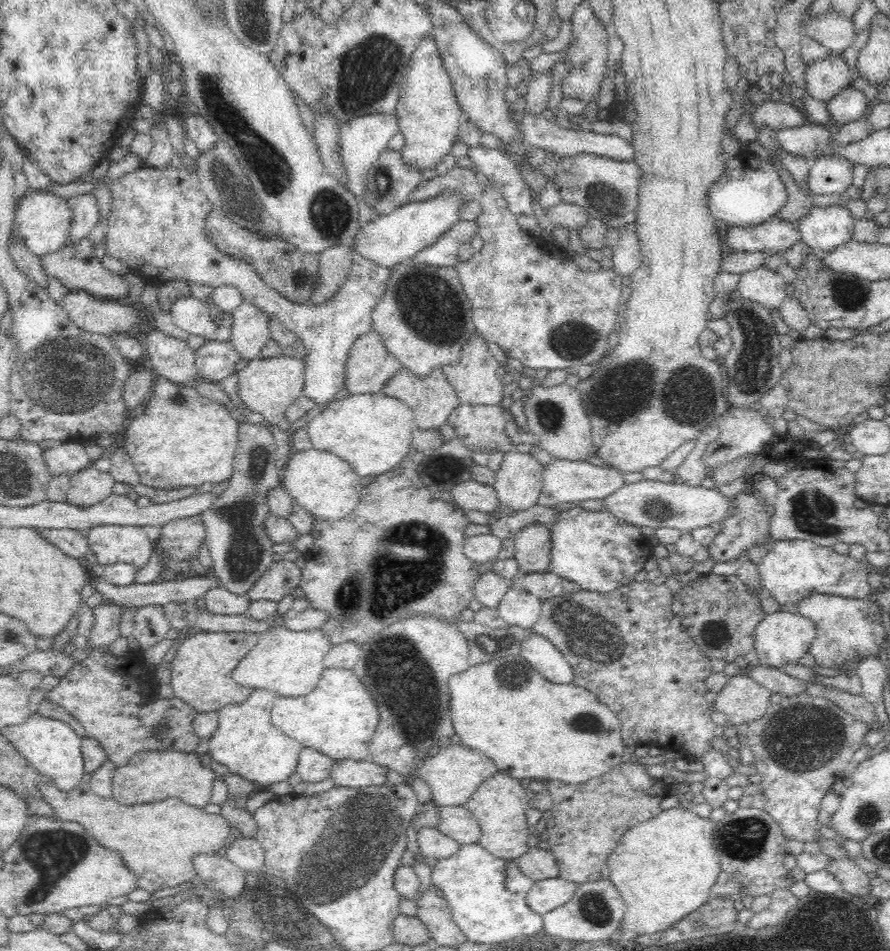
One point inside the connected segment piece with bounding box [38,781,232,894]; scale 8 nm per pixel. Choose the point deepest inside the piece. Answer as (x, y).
(157, 841)

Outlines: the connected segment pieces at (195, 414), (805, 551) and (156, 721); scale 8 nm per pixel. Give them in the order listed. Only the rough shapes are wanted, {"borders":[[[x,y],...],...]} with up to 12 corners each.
{"borders":[[[162,377],[123,445],[158,490],[233,473],[238,422]],[[809,540],[757,564],[781,606],[814,593],[866,599],[861,561]],[[94,649],[44,693],[117,768],[192,754],[198,714]]]}

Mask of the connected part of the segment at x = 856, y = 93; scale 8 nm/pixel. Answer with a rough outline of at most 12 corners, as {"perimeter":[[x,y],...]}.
{"perimeter":[[852,87],[826,102],[841,126],[864,116],[869,102]]}

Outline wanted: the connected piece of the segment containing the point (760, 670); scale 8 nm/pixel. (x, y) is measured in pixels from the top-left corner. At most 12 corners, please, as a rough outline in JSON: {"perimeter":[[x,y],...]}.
{"perimeter":[[752,664],[745,673],[783,697],[805,694],[808,683],[780,669]]}

